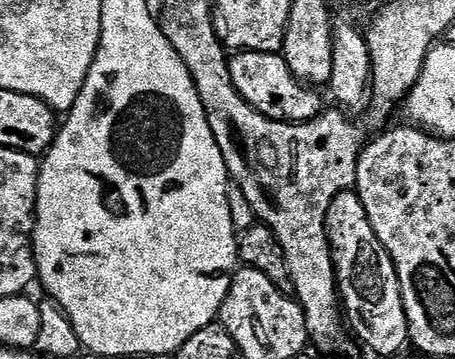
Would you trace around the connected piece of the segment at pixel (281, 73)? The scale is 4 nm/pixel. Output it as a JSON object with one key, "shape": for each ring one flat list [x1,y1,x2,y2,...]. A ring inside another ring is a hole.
{"shape":[[242,50,233,53,228,59,230,80,234,80,234,88,262,116,275,122,308,122,322,112,320,98,315,89,306,88,305,83,293,76,286,64,283,53,254,52]]}

